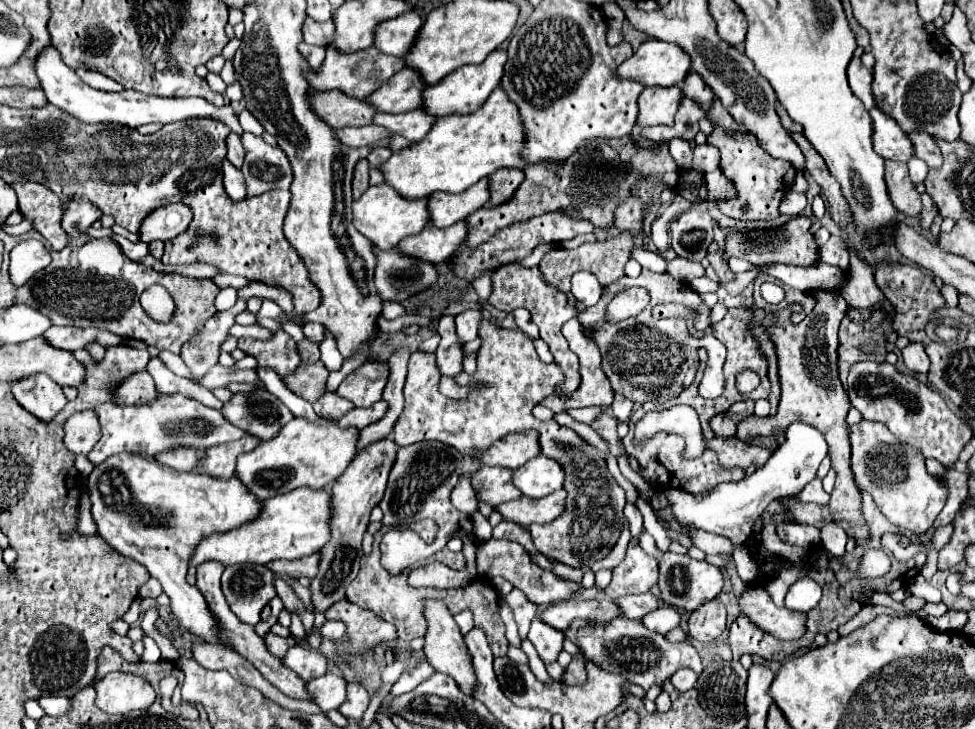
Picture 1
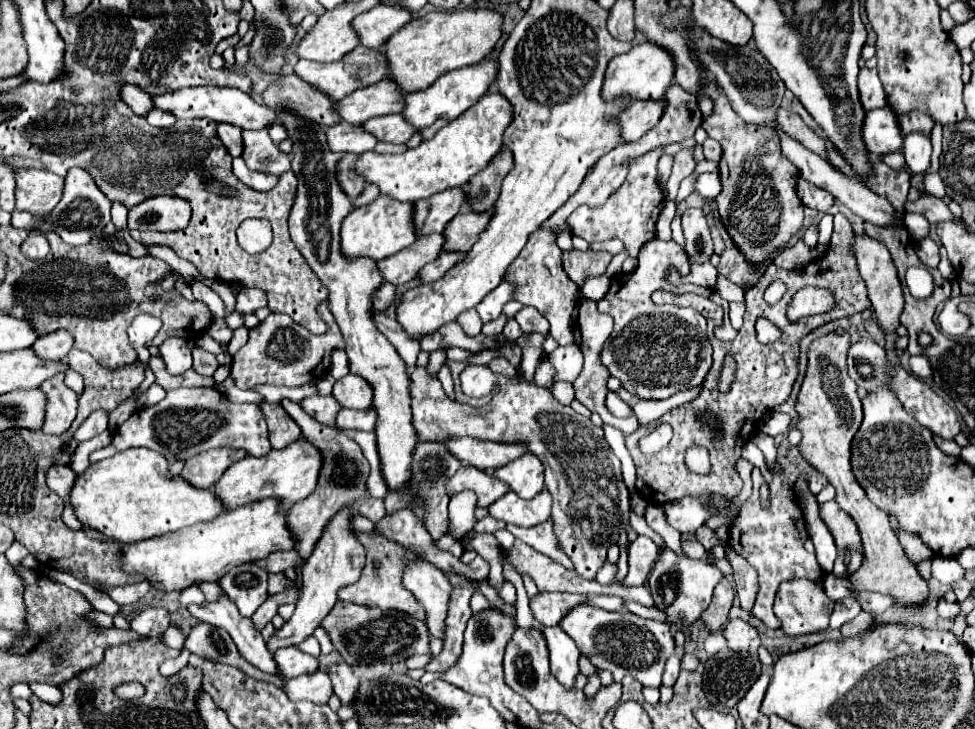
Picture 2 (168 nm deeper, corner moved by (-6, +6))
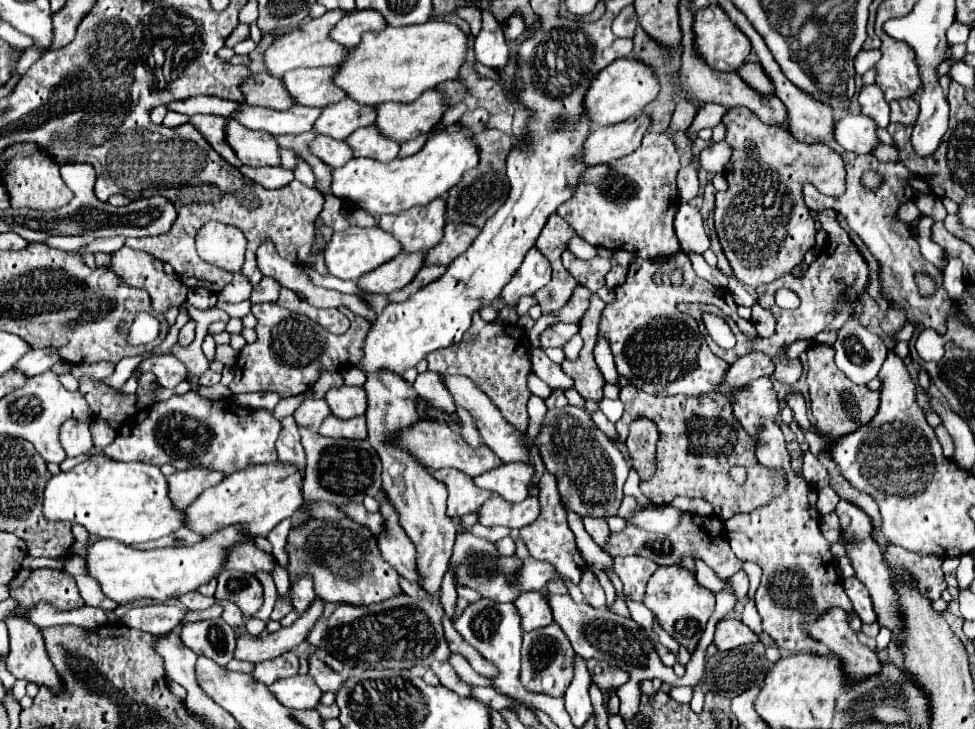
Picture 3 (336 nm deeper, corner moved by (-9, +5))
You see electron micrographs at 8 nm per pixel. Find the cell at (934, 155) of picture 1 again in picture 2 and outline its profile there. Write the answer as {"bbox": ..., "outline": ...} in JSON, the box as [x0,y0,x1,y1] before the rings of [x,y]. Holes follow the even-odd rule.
{"bbox":[897,111,933,135],"outline":[[[919,111],[897,115],[897,123],[899,123],[899,129],[901,129],[903,135],[911,133],[915,129],[923,129],[929,135],[931,129],[933,129],[933,119],[929,115],[925,115],[925,113],[919,113]]]}

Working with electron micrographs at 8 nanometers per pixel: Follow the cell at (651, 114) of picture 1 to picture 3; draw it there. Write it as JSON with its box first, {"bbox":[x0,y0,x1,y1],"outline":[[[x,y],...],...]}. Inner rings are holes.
{"bbox":[584,116,650,166],"outline":[[[638,116],[614,126],[598,126],[584,144],[584,162],[594,166],[624,158],[640,146],[650,124],[648,116]]]}

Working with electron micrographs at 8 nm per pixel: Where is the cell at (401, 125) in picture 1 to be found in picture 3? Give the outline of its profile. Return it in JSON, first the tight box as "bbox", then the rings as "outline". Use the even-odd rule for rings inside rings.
{"bbox":[346,124,400,162],"outline":[[[374,124],[358,128],[346,138],[346,142],[354,150],[354,156],[370,156],[382,162],[394,160],[400,152],[400,142],[394,142],[392,138],[382,138],[382,134],[374,130]]]}

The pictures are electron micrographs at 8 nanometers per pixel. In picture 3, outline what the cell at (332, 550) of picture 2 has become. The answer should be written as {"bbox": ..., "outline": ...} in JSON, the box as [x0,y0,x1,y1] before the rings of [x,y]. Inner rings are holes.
{"bbox":[234,598,324,664],"outline":[[[314,598],[310,608],[302,612],[300,618],[288,628],[280,628],[278,632],[272,634],[264,632],[260,636],[250,636],[244,632],[242,636],[238,636],[234,656],[238,660],[248,660],[258,664],[262,660],[270,660],[280,654],[286,654],[292,648],[306,642],[306,634],[314,628],[314,622],[318,622],[322,612],[324,612],[324,602],[320,598]]]}

